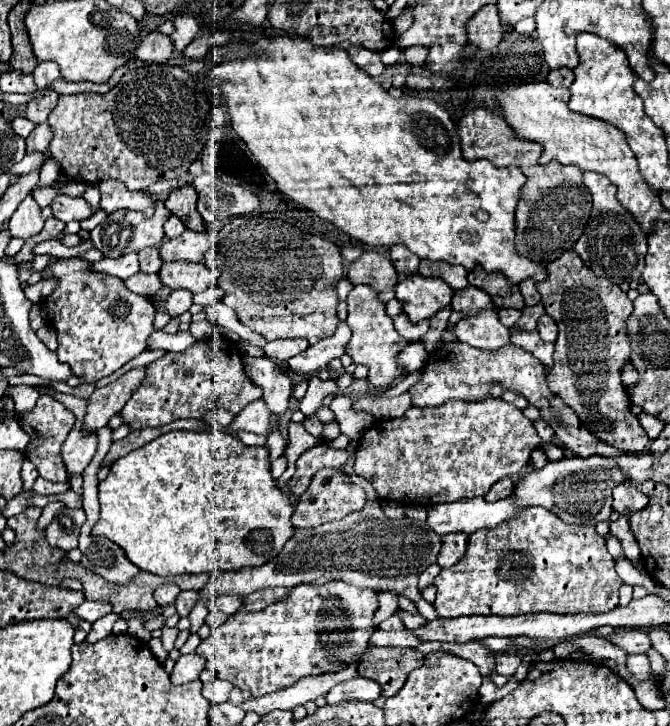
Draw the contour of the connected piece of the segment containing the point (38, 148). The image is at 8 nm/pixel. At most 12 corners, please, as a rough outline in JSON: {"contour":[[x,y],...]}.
{"contour":[[37,124],[27,138],[27,152],[49,156],[53,130],[49,124]]}

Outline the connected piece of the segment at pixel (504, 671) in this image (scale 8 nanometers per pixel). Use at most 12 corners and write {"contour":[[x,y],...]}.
{"contour":[[497,654],[497,674],[513,676],[521,658],[517,654]]}

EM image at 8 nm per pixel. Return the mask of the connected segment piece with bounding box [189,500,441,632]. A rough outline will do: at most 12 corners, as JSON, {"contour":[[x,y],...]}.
{"contour":[[379,502],[297,530],[271,564],[217,572],[217,594],[343,580],[407,596],[427,620],[421,568],[441,550],[425,522]]}

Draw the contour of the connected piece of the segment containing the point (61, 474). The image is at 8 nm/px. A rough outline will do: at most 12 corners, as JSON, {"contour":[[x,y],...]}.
{"contour":[[47,394],[19,414],[39,476],[67,480],[61,446],[75,414]]}

